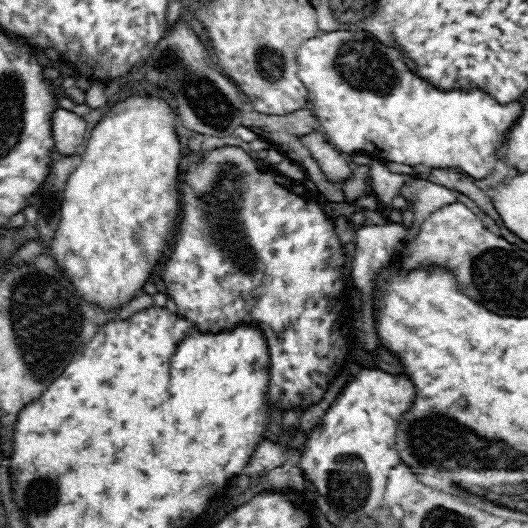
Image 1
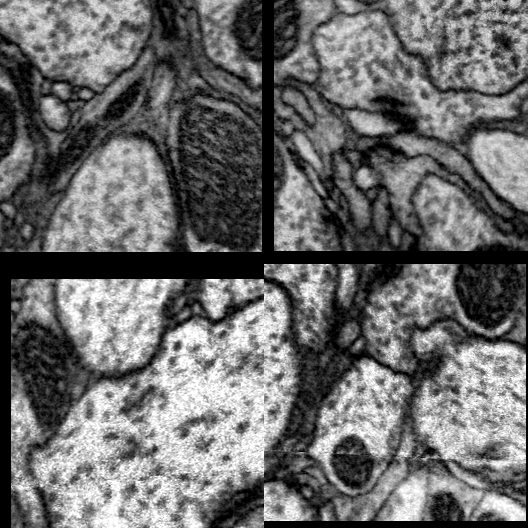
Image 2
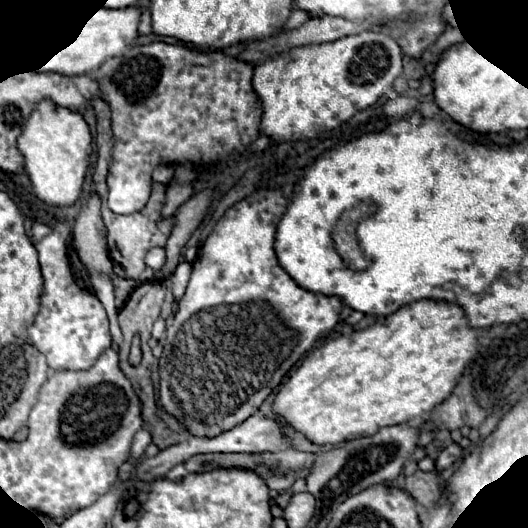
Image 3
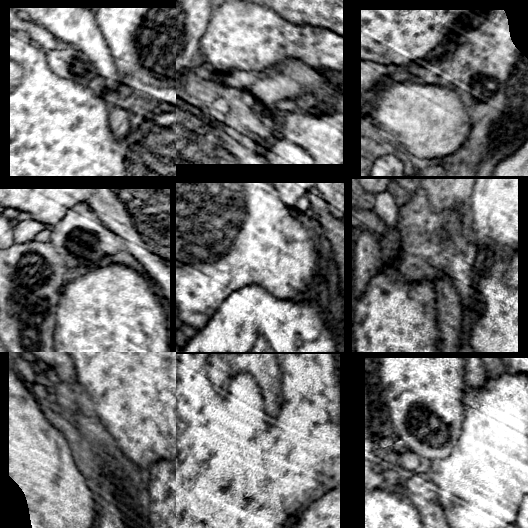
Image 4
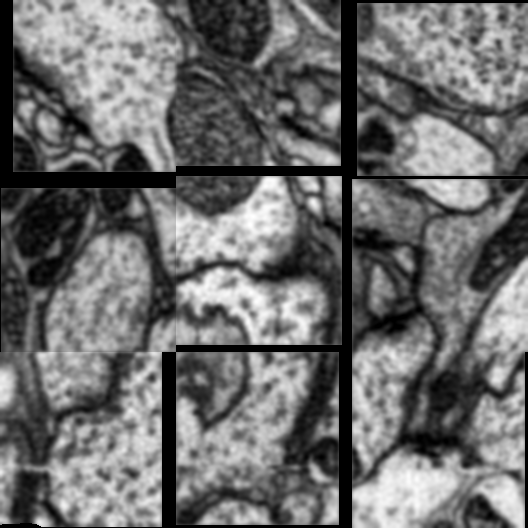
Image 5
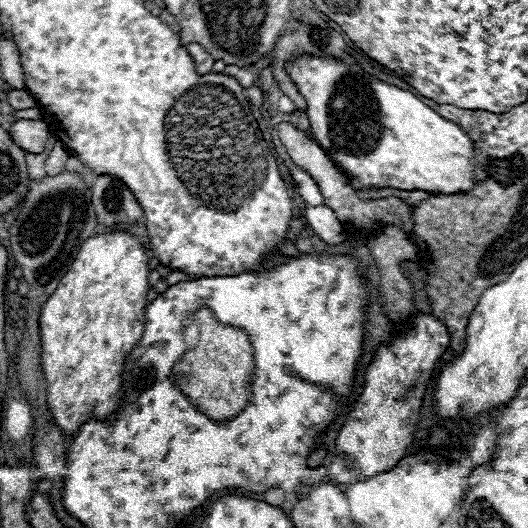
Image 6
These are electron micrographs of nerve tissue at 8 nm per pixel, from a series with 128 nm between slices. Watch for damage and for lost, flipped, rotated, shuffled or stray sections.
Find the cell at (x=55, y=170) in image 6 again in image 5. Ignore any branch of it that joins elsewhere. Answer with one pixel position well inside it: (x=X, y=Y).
(x=49, y=151)

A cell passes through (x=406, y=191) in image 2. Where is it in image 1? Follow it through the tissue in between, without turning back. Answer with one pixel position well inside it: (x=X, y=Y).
(x=424, y=196)

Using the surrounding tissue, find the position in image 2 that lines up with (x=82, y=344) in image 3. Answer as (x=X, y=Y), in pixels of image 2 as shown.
(x=337, y=58)

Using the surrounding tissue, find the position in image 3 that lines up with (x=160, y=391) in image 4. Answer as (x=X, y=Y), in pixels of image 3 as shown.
(x=416, y=333)

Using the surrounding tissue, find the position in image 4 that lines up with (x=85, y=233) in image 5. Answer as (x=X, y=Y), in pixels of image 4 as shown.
(x=62, y=302)

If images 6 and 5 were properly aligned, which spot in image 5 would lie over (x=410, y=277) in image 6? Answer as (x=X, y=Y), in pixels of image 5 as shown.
(x=404, y=282)

